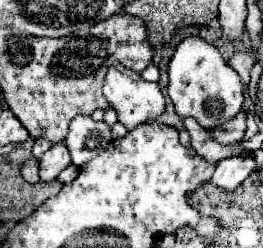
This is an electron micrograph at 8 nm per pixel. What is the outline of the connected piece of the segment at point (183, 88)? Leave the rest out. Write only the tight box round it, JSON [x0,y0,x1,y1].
[168,37,242,129]

